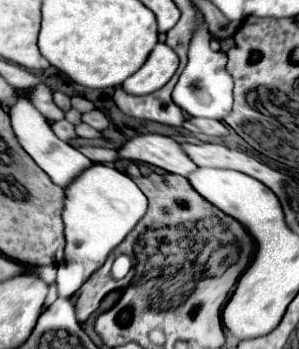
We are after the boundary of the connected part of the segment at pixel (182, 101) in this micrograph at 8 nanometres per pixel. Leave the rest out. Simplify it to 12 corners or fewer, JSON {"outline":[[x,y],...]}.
{"outline":[[203,24],[172,100],[196,118],[232,112],[228,58]]}

